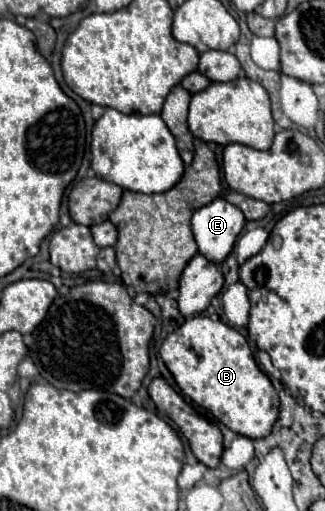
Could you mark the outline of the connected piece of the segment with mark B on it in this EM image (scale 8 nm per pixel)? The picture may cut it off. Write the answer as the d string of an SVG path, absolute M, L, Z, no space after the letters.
M196 316L166 336L160 356L180 390L196 404L210 410L232 432L248 438L264 438L278 420L278 392L258 368L246 338L220 320Z

